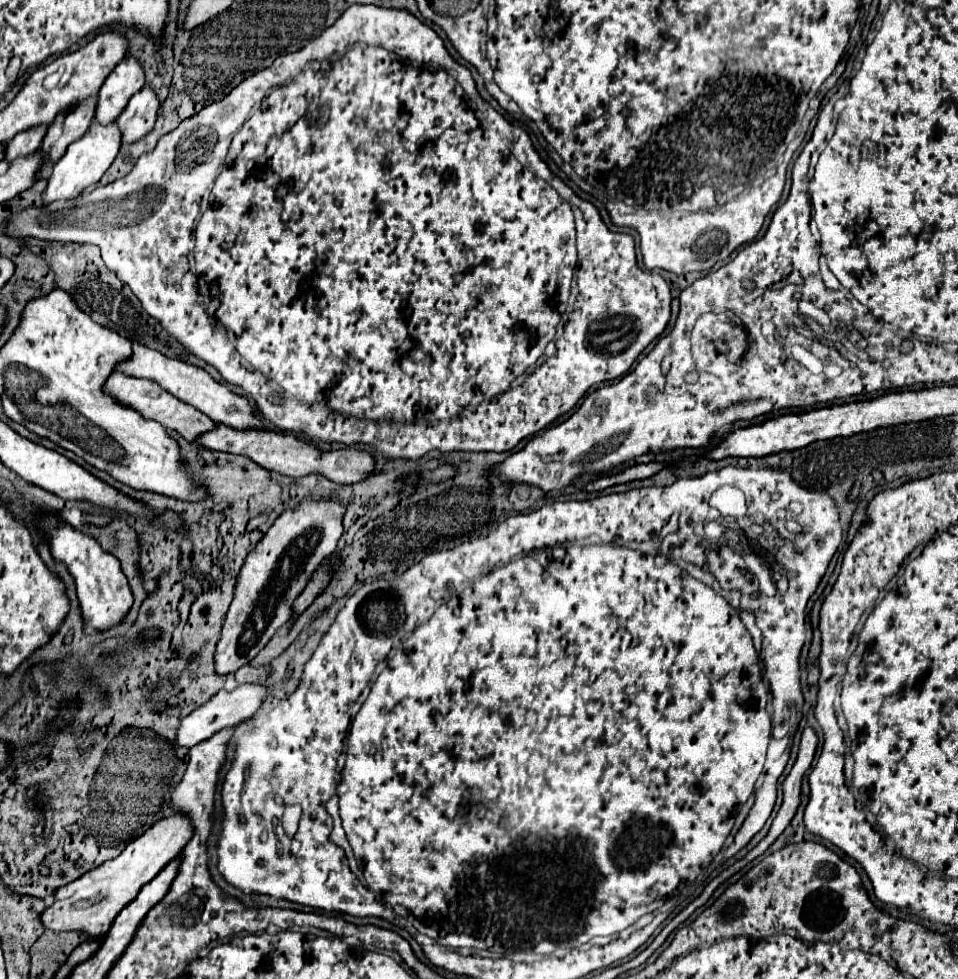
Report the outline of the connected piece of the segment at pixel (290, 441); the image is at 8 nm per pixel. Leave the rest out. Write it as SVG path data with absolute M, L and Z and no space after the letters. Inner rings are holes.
M218 422L214 426L216 428L212 428L210 432L202 432L196 438L196 442L210 448L210 450L246 456L246 458L254 460L256 464L260 464L260 466L264 466L268 470L276 470L276 472L282 472L282 474L292 476L292 478L300 478L300 476L306 476L310 472L318 472L318 474L324 474L326 478L330 478L332 482L354 484L358 480L362 480L364 476L368 476L370 472L374 472L372 454L356 450L356 448L320 452L314 446L308 446L308 444L300 442L298 438L294 438L290 434L280 434L280 432L274 432L274 430L256 430L256 428L236 430L232 426L218 424Z

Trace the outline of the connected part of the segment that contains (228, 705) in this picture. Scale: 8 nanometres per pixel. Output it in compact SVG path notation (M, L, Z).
M240 684L236 690L228 692L228 690L220 690L212 700L208 700L208 704L196 708L192 714L188 714L180 728L178 728L178 744L180 746L186 746L186 748L192 748L194 744L206 740L208 736L212 736L214 732L226 728L226 726L234 726L234 724L240 724L248 718L252 718L260 706L264 704L266 696L268 696L268 686L266 684Z

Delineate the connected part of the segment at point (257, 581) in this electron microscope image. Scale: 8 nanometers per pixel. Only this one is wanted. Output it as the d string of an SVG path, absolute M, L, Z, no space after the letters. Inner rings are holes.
M306 498L298 508L286 510L276 518L268 534L246 556L214 654L218 674L232 674L250 662L270 642L278 626L290 622L292 614L300 614L308 602L312 604L320 588L324 588L324 580L328 580L328 576L324 576L322 560L326 560L336 548L342 532L342 516L344 506L340 502ZM294 602L296 606L292 610Z

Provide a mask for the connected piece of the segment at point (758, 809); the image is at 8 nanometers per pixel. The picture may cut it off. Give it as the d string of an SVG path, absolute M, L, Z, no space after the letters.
M790 747L786 749L780 760L776 760L764 774L764 782L762 786L758 788L756 792L756 800L754 800L754 806L748 814L748 818L744 820L740 832L736 834L736 842L732 842L728 848L722 850L722 856L724 858L732 858L740 848L744 848L750 838L760 832L760 828L764 826L764 822L768 820L772 808L774 808L774 802L776 802L776 782L780 778L780 774L784 772L784 766L786 766L786 760L789 758Z

